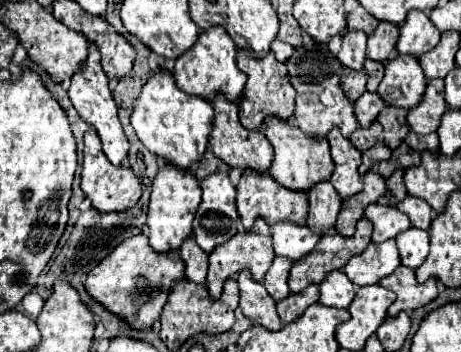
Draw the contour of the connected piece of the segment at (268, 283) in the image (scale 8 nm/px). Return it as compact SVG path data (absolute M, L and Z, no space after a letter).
M275 258L265 280L263 280L263 286L267 288L267 292L271 294L271 298L275 302L283 300L289 296L289 286L287 286L287 278L289 278L289 270L291 270L293 264L289 264L289 260L281 260L281 258Z

